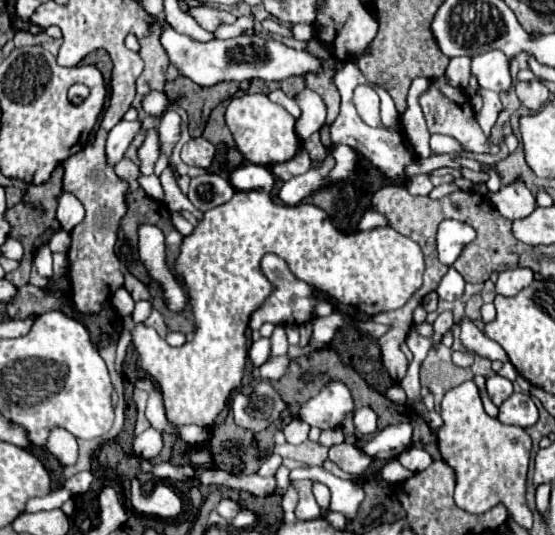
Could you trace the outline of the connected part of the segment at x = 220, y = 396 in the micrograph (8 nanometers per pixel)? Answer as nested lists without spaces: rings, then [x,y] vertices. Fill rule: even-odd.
[[[235,191],[231,201],[203,213],[193,233],[183,237],[181,251],[175,261],[175,271],[187,287],[193,317],[199,319],[195,339],[191,343],[185,343],[183,347],[171,347],[163,337],[157,335],[155,329],[145,323],[135,323],[131,315],[123,319],[123,326],[131,331],[133,345],[139,351],[143,371],[153,377],[153,381],[163,393],[167,419],[173,425],[195,423],[201,427],[211,427],[219,413],[225,409],[231,391],[241,387],[241,377],[249,355],[249,317],[267,301],[273,291],[271,281],[261,271],[261,257],[267,253],[275,253],[277,257],[281,257],[297,279],[329,295],[339,305],[353,307],[371,317],[381,311],[393,311],[403,307],[407,299],[421,287],[421,277],[425,269],[421,247],[413,239],[403,237],[390,226],[345,235],[333,227],[327,213],[323,213],[323,209],[319,209],[317,205],[277,205],[271,201],[271,195],[267,191]]]

